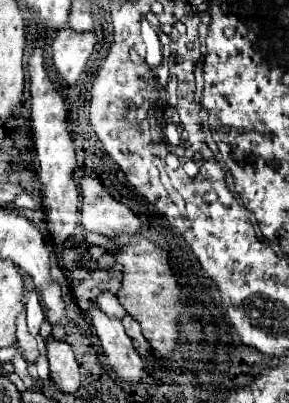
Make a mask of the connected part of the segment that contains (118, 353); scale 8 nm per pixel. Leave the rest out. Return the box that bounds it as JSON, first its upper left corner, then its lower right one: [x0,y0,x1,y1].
[87,303,143,385]

